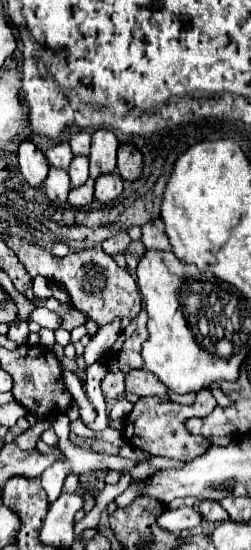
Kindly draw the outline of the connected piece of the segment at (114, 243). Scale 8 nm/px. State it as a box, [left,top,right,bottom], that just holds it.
[101,230,131,256]

